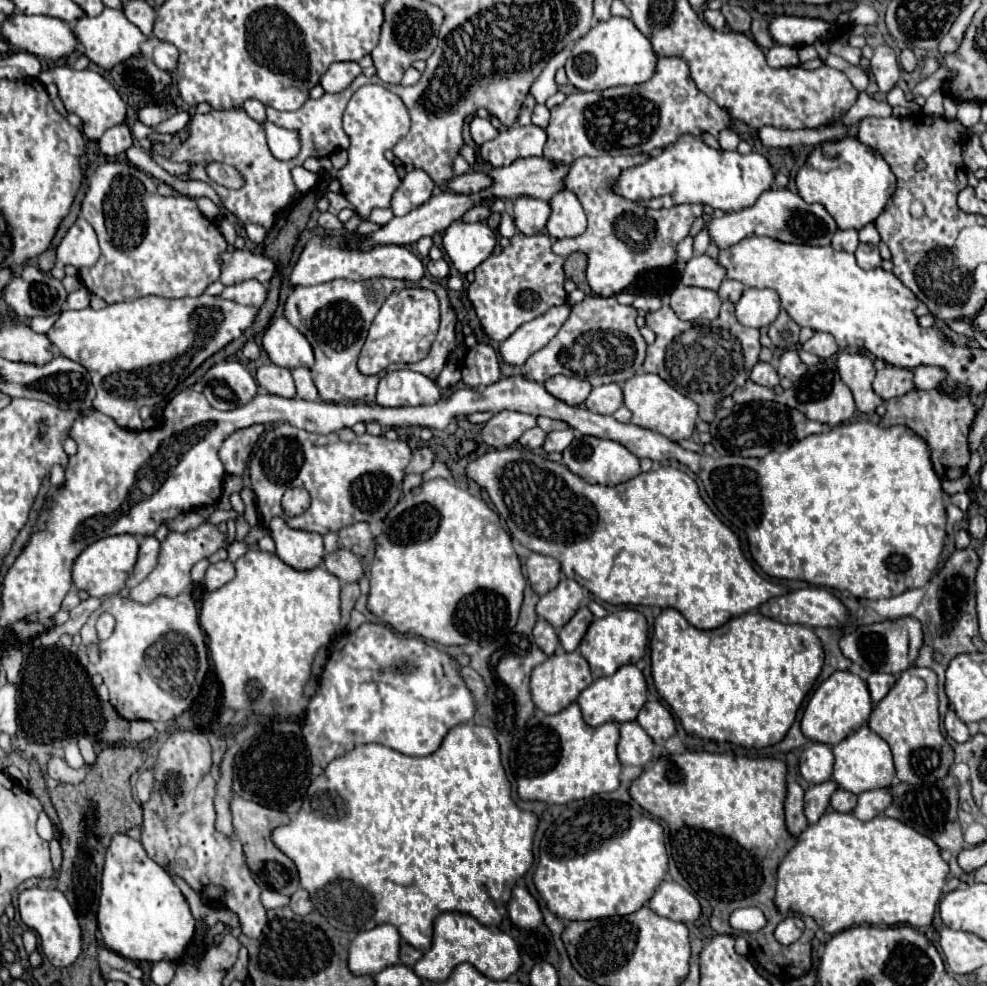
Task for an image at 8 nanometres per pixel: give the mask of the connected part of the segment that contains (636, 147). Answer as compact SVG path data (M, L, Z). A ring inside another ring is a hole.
M658 58L654 76L636 86L616 86L606 92L576 92L570 94L560 106L552 108L552 118L546 128L548 140L544 144L544 158L554 164L572 164L572 160L582 156L618 156L618 154L650 154L656 148L664 148L676 142L682 134L700 136L702 132L710 132L718 136L720 130L730 128L730 116L722 110L714 100L702 94L690 78L688 64L680 58Z

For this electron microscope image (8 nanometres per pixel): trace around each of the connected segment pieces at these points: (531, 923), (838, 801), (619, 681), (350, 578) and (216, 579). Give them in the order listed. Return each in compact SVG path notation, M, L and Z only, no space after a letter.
M516 886L512 890L512 898L508 902L508 914L516 926L528 930L536 928L542 922L542 910L538 906L538 900L524 886Z
M838 788L838 790L834 792L832 800L830 800L830 806L832 806L834 810L838 810L838 812L852 812L854 806L856 806L856 800L858 800L856 794Z
M626 664L626 666L618 668L616 674L604 676L604 678L598 678L596 682L592 682L578 696L578 704L582 708L584 722L590 724L590 726L600 726L600 724L606 724L606 722L624 724L624 722L636 720L640 708L646 704L646 696L648 696L648 688L646 688L644 674L634 664Z
M336 550L334 554L326 554L324 568L344 582L360 582L366 576L360 558L348 550Z
M230 560L216 562L208 568L206 578L204 578L204 586L206 586L206 590L218 590L228 580L232 580L232 576L236 576L236 570L234 570L234 564Z

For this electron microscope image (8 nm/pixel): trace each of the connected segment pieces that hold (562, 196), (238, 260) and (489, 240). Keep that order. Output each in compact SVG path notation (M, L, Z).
M562 190L548 200L552 212L546 230L552 238L574 238L586 230L586 214L576 194Z
M224 250L224 256L220 256L220 260L222 260L220 282L224 286L240 284L250 278L256 278L266 286L276 272L276 264L270 258L254 254L250 250L232 250L232 252Z
M452 222L444 232L444 250L448 252L453 266L462 274L486 260L496 248L496 234L488 224L482 222Z

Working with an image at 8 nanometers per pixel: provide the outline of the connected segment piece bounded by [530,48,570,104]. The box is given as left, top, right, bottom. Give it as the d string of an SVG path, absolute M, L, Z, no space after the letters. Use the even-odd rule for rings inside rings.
M564 48L564 52L558 52L556 56L552 56L552 60L548 60L544 72L534 80L530 94L534 96L536 104L544 104L552 94L558 92L558 84L556 84L554 76L556 76L556 70L564 66L568 56L570 56L570 48Z

